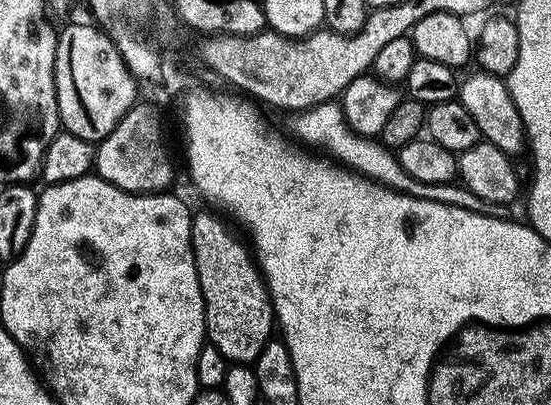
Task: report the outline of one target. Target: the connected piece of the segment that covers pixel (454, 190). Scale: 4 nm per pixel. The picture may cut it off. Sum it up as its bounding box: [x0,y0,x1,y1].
[292,103,502,216]

